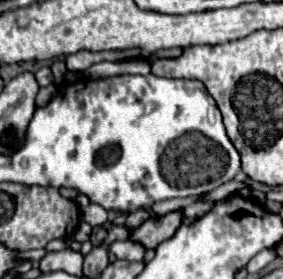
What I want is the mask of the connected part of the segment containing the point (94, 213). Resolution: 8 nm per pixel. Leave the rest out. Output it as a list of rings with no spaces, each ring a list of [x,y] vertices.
[[[89,204],[87,208],[83,208],[81,218],[91,226],[101,226],[107,222],[107,210],[101,208],[99,204]]]

